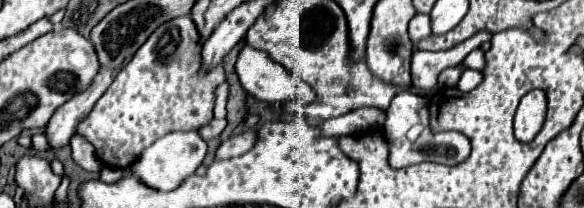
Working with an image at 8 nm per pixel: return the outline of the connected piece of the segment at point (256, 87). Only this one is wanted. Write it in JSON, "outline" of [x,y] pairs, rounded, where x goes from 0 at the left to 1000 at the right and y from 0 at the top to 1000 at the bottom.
{"outline":[[[426,207],[416,216],[406,303],[402,303],[402,341],[409,361],[409,389],[416,409],[416,428],[433,457],[437,476],[447,486],[461,486],[461,495],[478,495],[478,486],[495,486],[495,476],[512,476],[519,486],[519,505],[533,495],[539,476],[536,438],[529,409],[522,409],[519,389],[498,370],[478,303],[471,303],[467,284],[457,274],[454,245],[440,245],[437,226],[426,226]]]}

